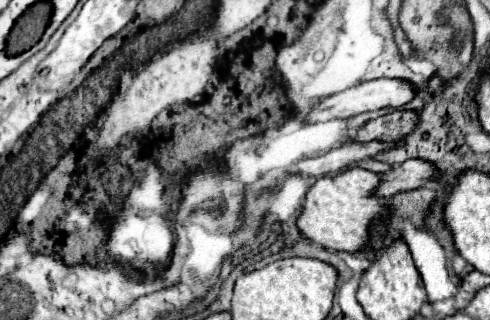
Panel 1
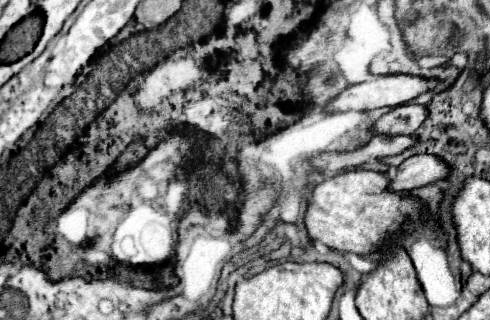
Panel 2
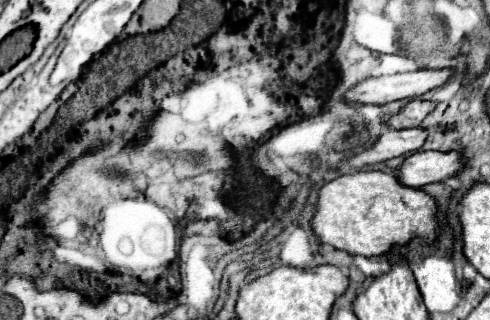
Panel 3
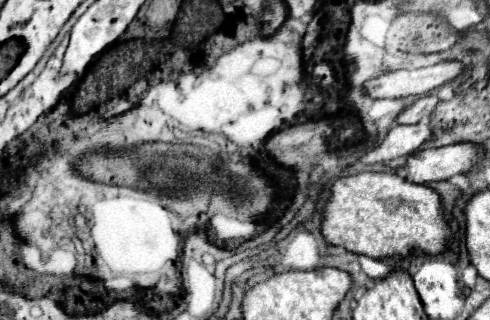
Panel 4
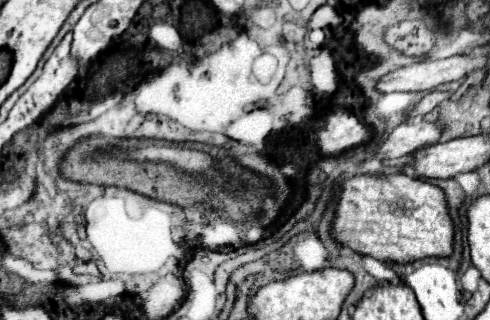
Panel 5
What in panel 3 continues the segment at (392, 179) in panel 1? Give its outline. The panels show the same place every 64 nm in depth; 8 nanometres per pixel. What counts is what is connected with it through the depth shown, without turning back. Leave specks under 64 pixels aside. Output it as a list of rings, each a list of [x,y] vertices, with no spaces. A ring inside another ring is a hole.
[[[414,152],[410,154],[400,168],[400,182],[404,186],[422,188],[432,182],[442,182],[450,176],[456,176],[464,168],[464,156],[460,152]]]

